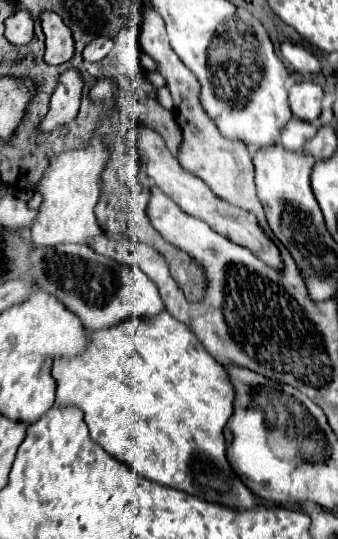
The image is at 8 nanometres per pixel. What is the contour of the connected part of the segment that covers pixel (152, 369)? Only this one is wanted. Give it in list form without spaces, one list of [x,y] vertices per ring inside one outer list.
[[[161,312],[151,320],[131,318],[113,328],[93,332],[89,348],[81,356],[57,360],[53,378],[57,380],[55,402],[81,408],[91,438],[115,460],[129,464],[141,476],[157,484],[183,490],[211,504],[223,504],[231,510],[249,510],[257,506],[255,494],[239,480],[223,452],[223,428],[233,414],[235,400],[229,374],[225,366],[205,350],[197,336],[169,312]]]

